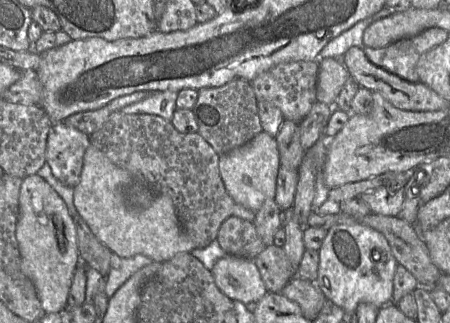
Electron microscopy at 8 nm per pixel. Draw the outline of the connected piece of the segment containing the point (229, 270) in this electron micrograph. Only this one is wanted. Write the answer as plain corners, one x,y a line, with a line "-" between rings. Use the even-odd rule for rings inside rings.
226,255
215,263
211,274
218,289
233,301
258,303
268,293
252,259

